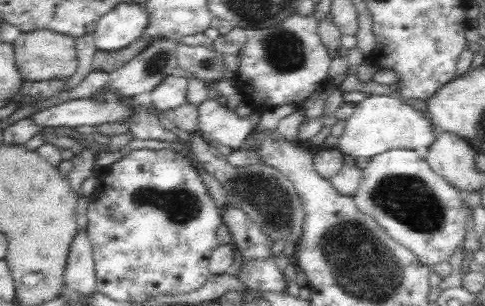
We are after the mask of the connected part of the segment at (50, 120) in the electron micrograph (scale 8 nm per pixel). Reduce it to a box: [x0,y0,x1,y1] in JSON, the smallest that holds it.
[30,98,131,127]

